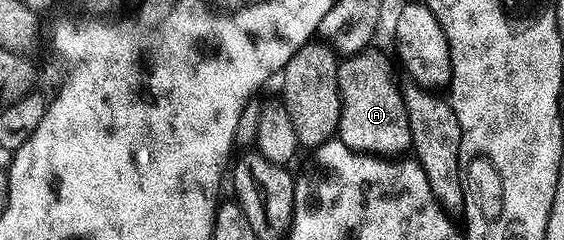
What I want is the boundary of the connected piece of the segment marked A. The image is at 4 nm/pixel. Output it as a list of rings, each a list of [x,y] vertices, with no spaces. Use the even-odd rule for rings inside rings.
[[[377,49],[347,56],[338,69],[340,129],[338,137],[352,151],[381,157],[400,157],[411,148],[410,121],[401,84],[392,72],[393,60]]]

